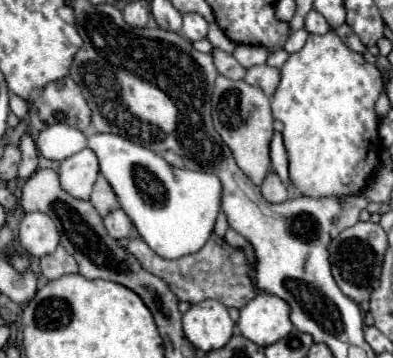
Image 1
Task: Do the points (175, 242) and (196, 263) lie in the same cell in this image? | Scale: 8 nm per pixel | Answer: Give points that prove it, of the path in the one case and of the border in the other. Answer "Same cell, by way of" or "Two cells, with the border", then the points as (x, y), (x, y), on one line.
Two cells, with the border (136, 235), (142, 237), (150, 246), (150, 249), (153, 249), (160, 257), (164, 259), (179, 259), (180, 257), (200, 251), (214, 232)

